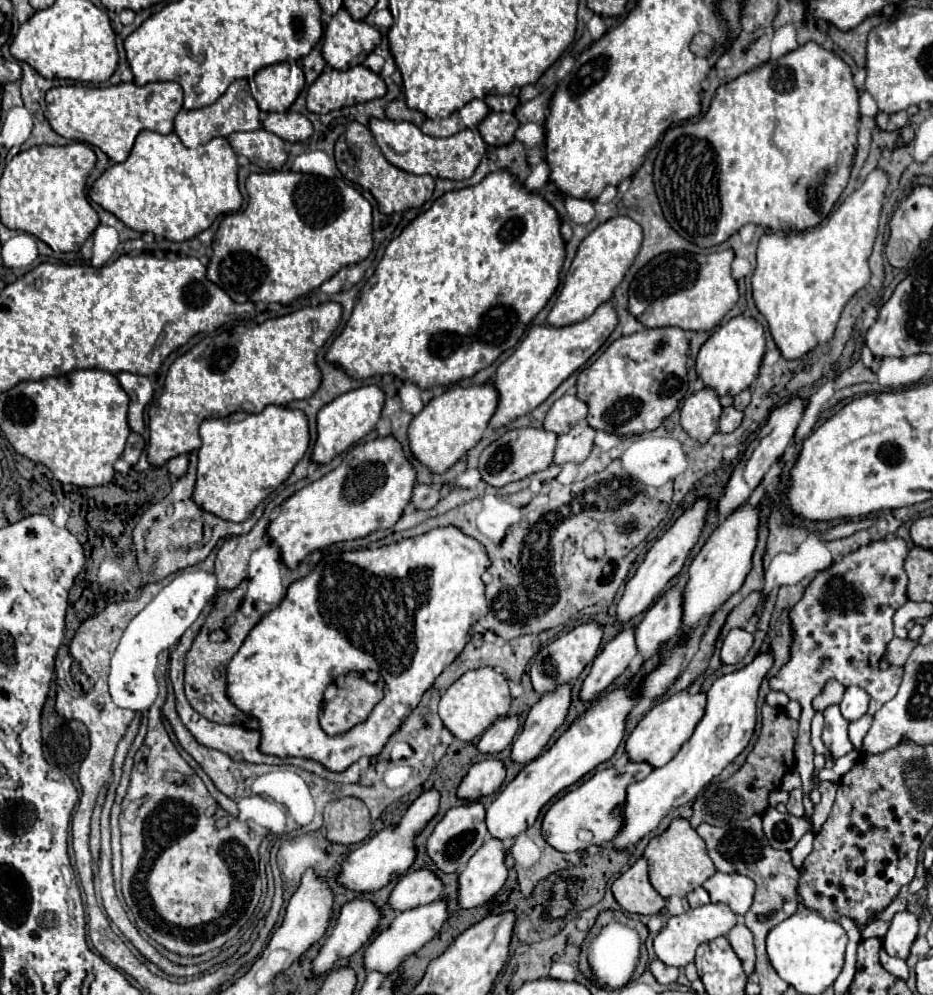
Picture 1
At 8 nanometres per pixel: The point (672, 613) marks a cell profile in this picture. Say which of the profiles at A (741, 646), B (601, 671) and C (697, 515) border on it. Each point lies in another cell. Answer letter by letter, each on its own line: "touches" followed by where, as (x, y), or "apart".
A: apart
B: touches (634, 640)
C: touches (651, 604)

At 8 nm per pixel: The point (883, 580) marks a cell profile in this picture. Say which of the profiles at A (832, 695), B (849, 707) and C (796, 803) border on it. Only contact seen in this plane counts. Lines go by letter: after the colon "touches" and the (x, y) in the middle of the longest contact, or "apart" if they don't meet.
A: touches (823, 688)
B: touches (862, 690)
C: touches (802, 801)

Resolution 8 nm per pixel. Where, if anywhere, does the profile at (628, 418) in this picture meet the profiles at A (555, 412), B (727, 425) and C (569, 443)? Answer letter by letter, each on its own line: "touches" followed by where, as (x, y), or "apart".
A: touches (584, 402)
B: apart
C: touches (590, 425)

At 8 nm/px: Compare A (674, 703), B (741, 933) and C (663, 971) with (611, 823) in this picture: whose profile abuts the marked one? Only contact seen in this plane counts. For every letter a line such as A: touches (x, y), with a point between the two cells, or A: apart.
A: touches (642, 762)
B: apart
C: apart

